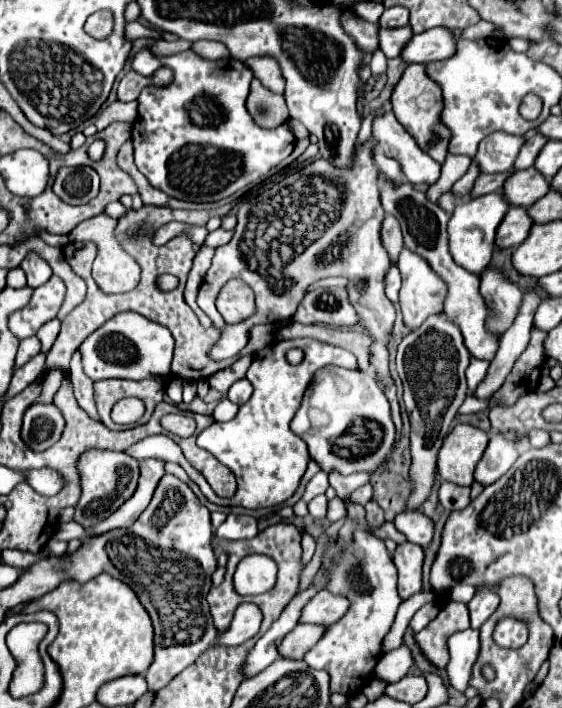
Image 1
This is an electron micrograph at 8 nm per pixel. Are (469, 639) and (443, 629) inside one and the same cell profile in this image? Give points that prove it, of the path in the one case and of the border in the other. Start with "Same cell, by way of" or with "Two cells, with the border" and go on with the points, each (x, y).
Two cells, with the border (445, 668), (448, 665), (448, 662), (450, 662), (448, 638), (450, 638), (452, 634), (457, 634), (458, 632), (467, 630), (471, 627)

